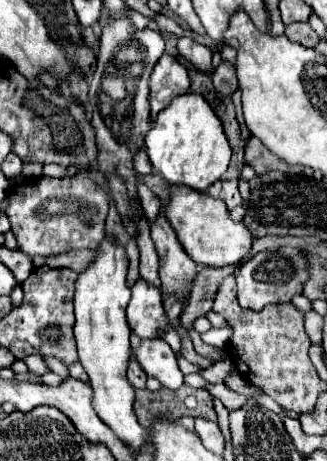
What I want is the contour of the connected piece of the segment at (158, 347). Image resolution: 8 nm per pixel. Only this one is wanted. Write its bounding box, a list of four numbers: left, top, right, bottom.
[134,339,184,389]

